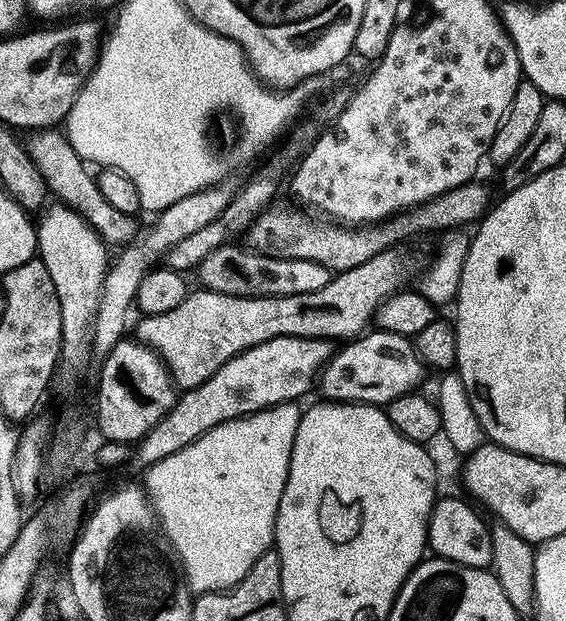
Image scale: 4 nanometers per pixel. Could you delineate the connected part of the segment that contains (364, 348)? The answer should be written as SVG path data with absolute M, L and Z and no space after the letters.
M372 330L341 348L341 351L339 349L333 353L318 378L318 388L330 402L386 406L398 397L415 391L426 373L426 366L416 352L415 343L406 336Z

